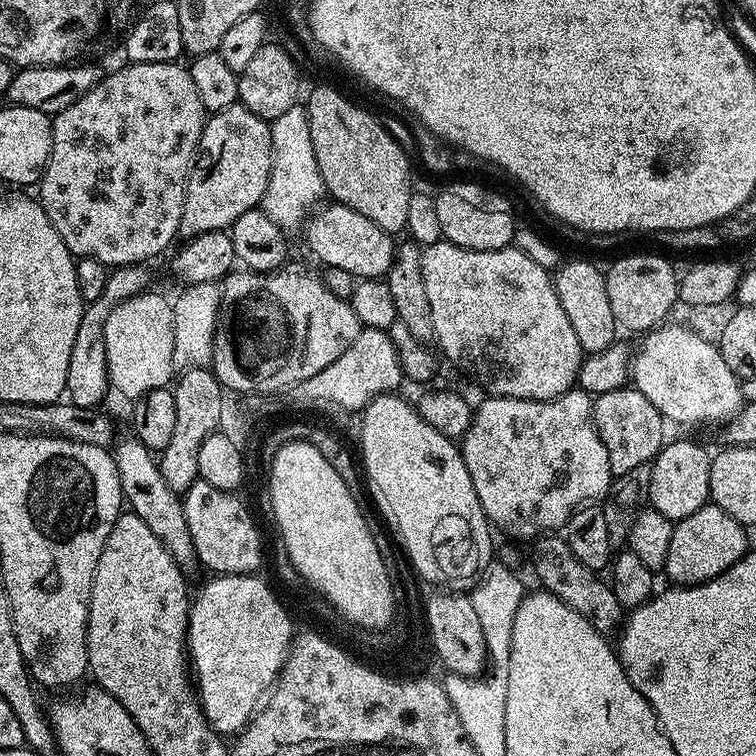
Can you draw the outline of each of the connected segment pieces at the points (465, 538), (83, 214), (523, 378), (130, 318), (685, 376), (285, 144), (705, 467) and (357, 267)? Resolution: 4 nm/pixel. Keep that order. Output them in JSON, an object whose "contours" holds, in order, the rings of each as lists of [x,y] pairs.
{"contours":[[[[400,394],[374,398],[363,409],[362,416],[364,421],[360,424],[360,448],[364,451],[362,472],[365,477],[368,475],[366,492],[379,515],[384,520],[388,519],[396,535],[395,543],[402,549],[415,575],[421,581],[429,580],[436,584],[432,586],[444,590],[471,589],[493,563],[493,529],[488,515],[482,510],[482,502],[478,502],[478,494],[474,494],[474,482],[470,482],[470,470],[466,470],[466,462],[459,447],[447,436],[438,434],[438,430],[423,420],[415,407],[411,403],[407,404]]],[[[146,62],[145,64],[125,63],[125,68],[117,72],[105,75],[94,85],[88,93],[74,102],[74,106],[66,106],[66,110],[51,117],[52,121],[52,145],[50,146],[50,158],[44,168],[44,174],[38,181],[38,199],[46,210],[46,218],[58,230],[62,242],[72,251],[73,257],[86,260],[97,260],[107,264],[109,269],[140,266],[143,260],[152,260],[159,252],[164,252],[172,244],[172,239],[180,236],[180,223],[182,222],[182,210],[184,209],[184,192],[188,188],[188,173],[200,147],[202,130],[206,113],[202,106],[202,98],[198,98],[198,90],[194,90],[194,78],[190,78],[187,67],[183,63],[173,62]]],[[[443,238],[436,244],[425,247],[420,257],[422,258],[422,282],[426,282],[426,299],[430,302],[430,318],[434,322],[434,340],[435,343],[440,343],[439,351],[442,356],[444,351],[445,358],[454,367],[469,372],[485,388],[485,393],[494,396],[509,396],[523,400],[553,400],[555,396],[561,396],[562,393],[571,390],[576,384],[576,376],[580,373],[582,349],[578,342],[578,334],[574,334],[574,326],[570,326],[570,318],[566,310],[562,310],[562,302],[558,300],[556,285],[549,269],[538,266],[534,258],[522,254],[515,246],[489,252],[471,252]]],[[[143,292],[109,309],[105,322],[104,344],[109,383],[133,400],[152,389],[165,388],[176,372],[174,356],[175,305],[160,294]]],[[[665,322],[658,328],[652,329],[643,337],[640,349],[634,352],[630,360],[630,380],[637,390],[646,394],[650,402],[664,417],[665,421],[676,424],[685,424],[688,428],[696,428],[699,424],[727,425],[728,421],[735,420],[740,414],[746,401],[740,385],[741,377],[735,376],[726,366],[726,358],[722,358],[719,347],[712,344],[704,336],[699,336],[692,328],[683,328],[680,324]]],[[[297,102],[290,110],[286,110],[286,114],[282,114],[282,118],[271,121],[270,127],[272,169],[262,209],[280,229],[290,230],[298,227],[300,223],[301,227],[309,219],[313,209],[321,203],[320,196],[325,195],[324,183],[318,170],[318,158],[314,158],[314,142],[310,142],[307,107]]],[[[676,440],[665,443],[655,460],[651,461],[648,504],[657,508],[673,522],[694,514],[710,497],[710,462],[712,456],[700,444],[692,440]]],[[[335,202],[326,204],[307,221],[309,250],[322,263],[329,264],[340,272],[349,272],[352,278],[387,277],[392,260],[396,257],[393,237],[374,226],[370,218],[362,218],[358,210],[350,210],[350,206]]]]}

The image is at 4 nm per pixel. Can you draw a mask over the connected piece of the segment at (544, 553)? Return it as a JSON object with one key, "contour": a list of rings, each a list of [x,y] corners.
{"contour":[[[545,534],[543,536],[539,537],[539,539],[537,539],[535,541],[535,544],[536,544],[536,553],[533,554],[532,560],[534,563],[536,563],[536,576],[537,576],[537,578],[540,579],[542,583],[544,583],[544,584],[541,584],[543,591],[550,592],[550,593],[554,594],[555,596],[557,596],[558,599],[561,600],[562,602],[566,602],[566,606],[570,606],[578,614],[582,614],[582,618],[586,618],[587,620],[589,620],[589,622],[591,624],[593,624],[593,626],[595,626],[596,629],[599,630],[600,632],[607,633],[609,631],[608,628],[613,628],[613,630],[616,630],[621,627],[622,609],[620,607],[620,603],[618,602],[618,598],[612,592],[611,583],[609,583],[609,581],[607,579],[599,580],[601,577],[599,575],[597,575],[597,573],[591,572],[589,570],[589,568],[587,568],[586,566],[582,566],[582,562],[578,562],[578,558],[574,558],[574,554],[570,550],[570,546],[568,545],[568,541],[567,541],[567,539],[565,539],[565,537],[563,535]]]}

